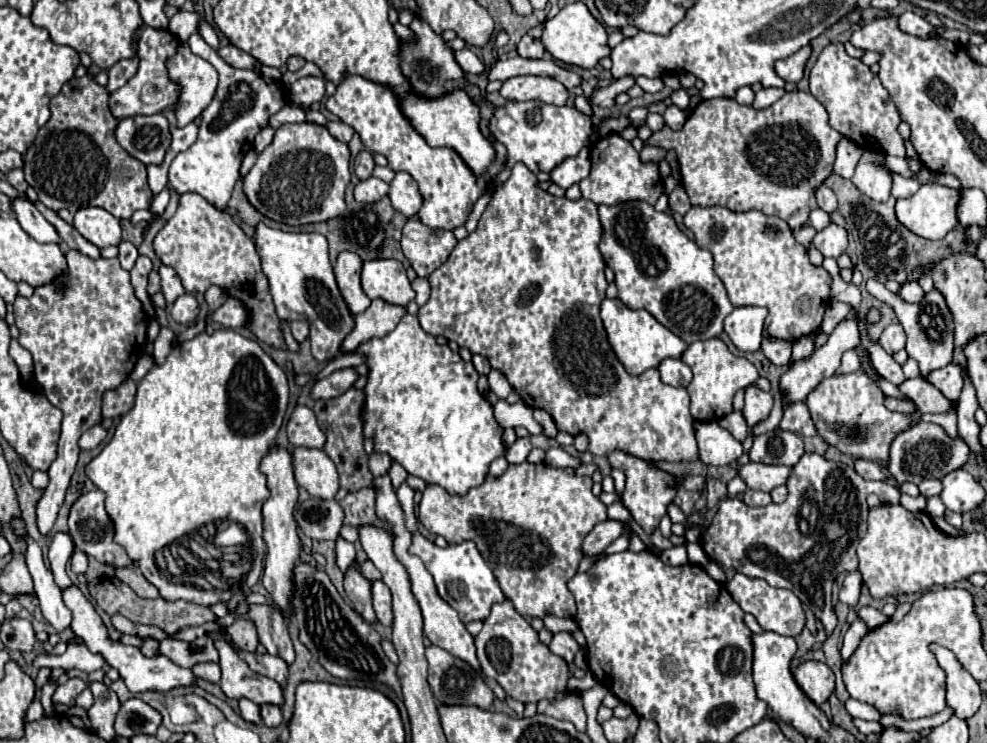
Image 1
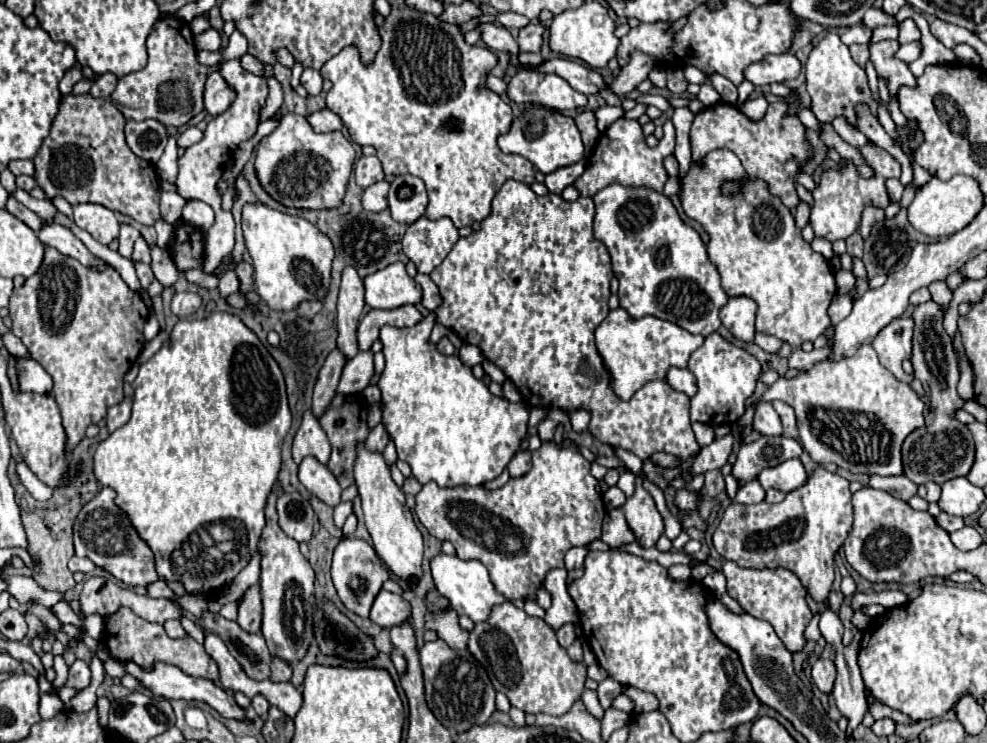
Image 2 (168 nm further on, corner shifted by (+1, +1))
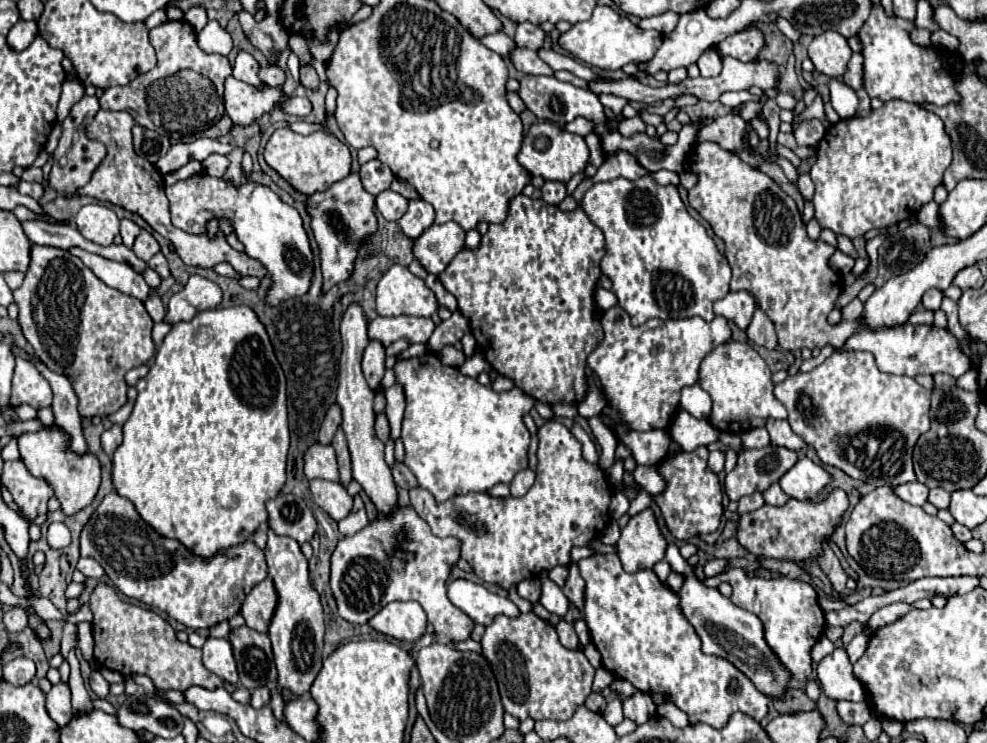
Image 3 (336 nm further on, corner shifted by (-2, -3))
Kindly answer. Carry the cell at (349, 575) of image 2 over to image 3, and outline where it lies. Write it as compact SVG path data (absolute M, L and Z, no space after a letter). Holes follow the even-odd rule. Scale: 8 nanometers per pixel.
M396 506L388 516L376 516L360 532L356 532L354 536L340 538L340 542L336 544L336 548L332 552L330 586L334 592L336 604L338 604L338 614L352 624L366 624L376 612L380 612L380 608L384 608L384 604L390 604L394 600L416 600L426 610L428 620L434 626L436 634L446 636L452 644L468 640L470 632L474 628L474 620L470 616L466 616L464 612L460 612L460 608L456 608L446 596L446 584L448 584L452 568L458 560L460 560L460 540L434 536L430 532L428 524L414 512L414 508ZM404 528L406 528L406 538L402 542L398 542L398 534ZM398 548L410 552L412 560L398 558L396 556Z

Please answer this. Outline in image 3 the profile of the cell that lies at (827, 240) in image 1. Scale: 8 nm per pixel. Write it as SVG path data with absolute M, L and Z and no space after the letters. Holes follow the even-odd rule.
M888 100L884 102L880 108L872 110L868 116L852 116L852 118L844 118L838 120L836 124L832 124L826 130L826 136L818 142L816 146L816 162L810 170L810 176L816 184L816 192L814 192L814 210L816 210L816 220L820 222L822 228L830 228L834 234L844 234L848 238L856 238L856 236L864 236L868 230L880 230L880 228L890 228L902 220L910 220L916 216L916 212L928 204L934 198L934 190L936 186L942 184L942 176L948 168L948 164L952 162L952 142L948 132L944 132L944 122L930 110L926 110L922 104L912 104L912 102L904 102L904 100Z

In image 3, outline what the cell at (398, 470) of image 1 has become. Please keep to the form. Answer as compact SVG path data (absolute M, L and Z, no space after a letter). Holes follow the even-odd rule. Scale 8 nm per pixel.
M394 384L392 388L386 390L386 416L390 420L390 436L396 440L400 436L400 422L402 422L404 410L406 407L404 390L400 384Z

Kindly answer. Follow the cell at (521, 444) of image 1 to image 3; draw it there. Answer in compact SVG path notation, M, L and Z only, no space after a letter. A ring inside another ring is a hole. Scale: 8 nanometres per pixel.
M526 468L514 476L514 480L510 482L510 492L512 496L524 496L532 484L534 484L534 472Z

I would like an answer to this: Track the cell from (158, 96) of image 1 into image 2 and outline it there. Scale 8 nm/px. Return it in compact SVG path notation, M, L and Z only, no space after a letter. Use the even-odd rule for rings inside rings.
M175 16L159 18L153 24L151 34L147 36L147 54L149 60L143 70L119 78L119 84L111 94L111 102L129 120L155 118L165 126L179 128L203 110L203 84L207 74L219 66L209 68L197 62L191 28L187 22L181 22Z

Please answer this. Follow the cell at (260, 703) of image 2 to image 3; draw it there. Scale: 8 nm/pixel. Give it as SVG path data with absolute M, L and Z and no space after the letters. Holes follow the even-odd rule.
M264 686L264 688L256 688L256 692L252 692L252 698L250 698L250 704L254 708L262 708L270 702L270 690Z

